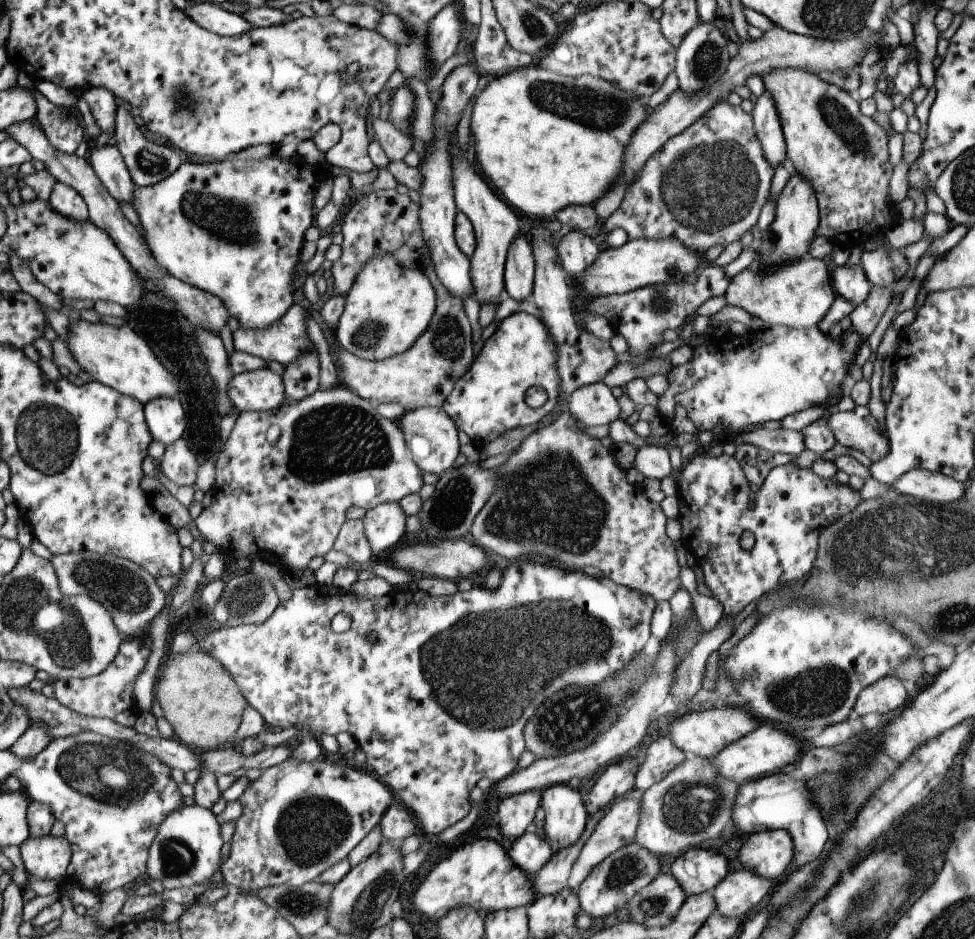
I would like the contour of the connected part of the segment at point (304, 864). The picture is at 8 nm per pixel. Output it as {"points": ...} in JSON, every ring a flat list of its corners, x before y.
{"points":[[323,757,312,760,312,762,306,762,306,760,298,762,298,760,290,758,276,766,266,768,266,770,262,769,261,771,259,778,252,782,250,781,250,784,248,784,246,790,244,790,238,800,242,804,242,814,235,822,235,832,231,840,230,855,220,866,224,881,230,887,236,888,241,892,249,892,251,890,258,892,262,890,262,888,282,884,290,884,290,886,298,887,302,886,304,883,315,881,322,872,326,872,328,868,332,868,332,866,336,866,338,862,347,859,352,849,362,841,365,836,368,836,372,828,379,824,380,820,382,820,382,816,384,816,384,812,388,810,388,806,395,800,388,786,382,784,382,781,378,780,371,771,365,768,356,769,350,766,340,766,340,764,327,761]]}

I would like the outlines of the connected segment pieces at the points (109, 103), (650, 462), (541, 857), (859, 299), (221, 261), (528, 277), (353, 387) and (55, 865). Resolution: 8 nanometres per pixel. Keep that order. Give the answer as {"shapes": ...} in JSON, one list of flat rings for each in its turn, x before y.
{"shapes":[[[103,85,88,88,83,94,84,100,91,108,95,122,100,127,101,132,113,136,115,132,115,114,118,99,111,90]],[[649,443,637,448,634,468,644,474,645,478,663,480,666,476,674,475,670,466,671,460,665,446]],[[526,831,513,841,507,854,522,872,534,877,550,860,553,852,546,838,542,839,536,833]],[[861,265,838,266,832,278,836,294,846,298,856,307,866,300,872,286]],[[270,155,261,160,243,160,231,156,222,161,213,162,203,162,185,157,178,170,173,172,168,178,152,186,134,188,134,198,132,198,131,204,139,216,142,236,146,240,154,260,158,262,158,266,166,268,166,272,172,274,174,278,210,292,216,298,220,298,222,304,226,306,226,310,234,318,238,318,238,322,240,322,243,328,266,328,270,324,276,324,286,314,286,310,294,304,292,299,294,295,290,285,298,278,296,266,301,262,300,256,302,256,302,246,304,246,305,242,304,234,306,234,306,230,310,226,315,225,317,210,314,207,314,196,316,196,316,189,322,177,321,173,325,173,323,167,312,166,312,164,308,164,300,156,286,159,277,155]],[[519,230,508,248,504,269,505,290,516,302,530,299,534,284,535,256,525,236]],[[431,257,424,261,427,266,424,274,436,292,436,308,426,332,406,352,372,361,348,352,338,342,329,348,336,356,333,363,340,384,375,405,401,404,408,412,417,408,441,407,475,359,478,345,472,342,472,328,464,312,462,298,454,298,438,280]],[[29,836,19,846,25,871,40,880,65,881,72,846,64,836]]]}

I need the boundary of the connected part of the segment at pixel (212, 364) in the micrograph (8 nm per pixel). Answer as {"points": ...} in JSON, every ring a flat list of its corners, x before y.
{"points":[[196,326,194,336,198,338,200,350,207,360,208,372,210,372,218,389,216,410,221,417,224,417,226,414,230,414,233,405,228,398,228,384,233,376,232,370,230,370,229,356,226,354,220,335,214,330,206,330,206,328]]}

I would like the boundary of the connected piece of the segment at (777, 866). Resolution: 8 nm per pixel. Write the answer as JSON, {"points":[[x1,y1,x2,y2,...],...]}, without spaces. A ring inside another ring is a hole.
{"points":[[768,829,749,835,740,848,742,866,771,882,780,880,793,863,792,836,784,829]]}

